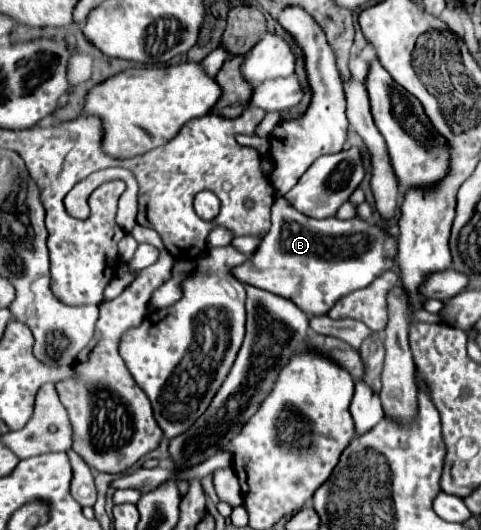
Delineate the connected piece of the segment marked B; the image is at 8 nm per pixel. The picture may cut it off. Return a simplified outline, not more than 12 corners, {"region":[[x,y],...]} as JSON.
{"region":[[282,196],[232,274],[308,316],[368,286],[396,240]]}

